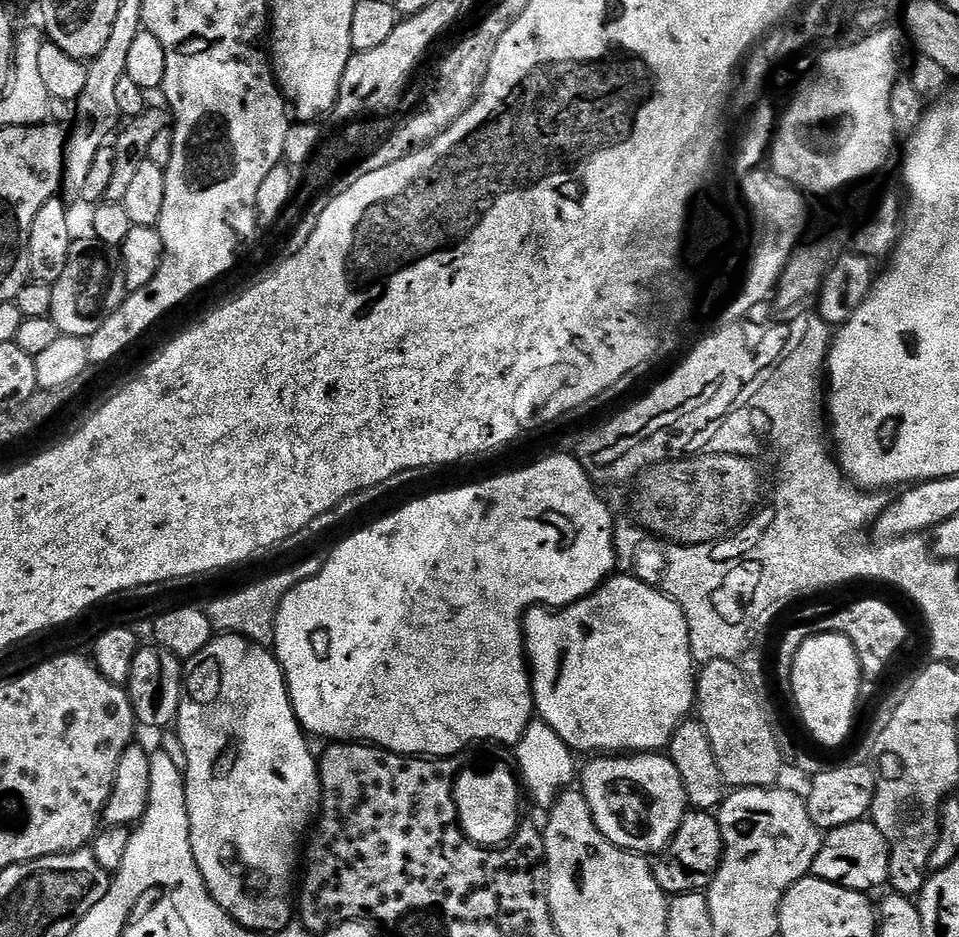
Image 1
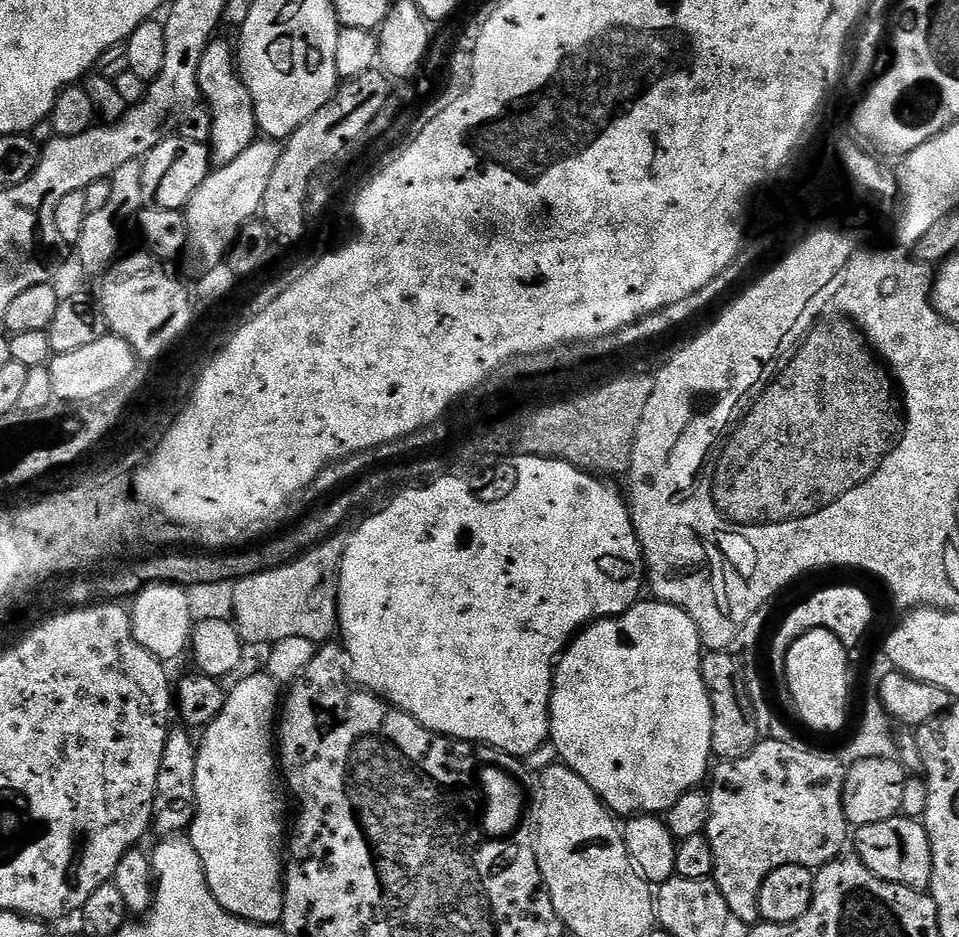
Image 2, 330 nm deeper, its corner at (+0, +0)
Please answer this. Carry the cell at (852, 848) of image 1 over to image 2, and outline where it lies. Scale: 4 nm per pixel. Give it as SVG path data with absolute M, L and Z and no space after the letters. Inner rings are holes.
M903 814L886 822L870 822L870 826L855 829L855 855L878 878L886 882L901 884L907 888L927 889L932 882L932 851L928 841L928 831L919 819Z

